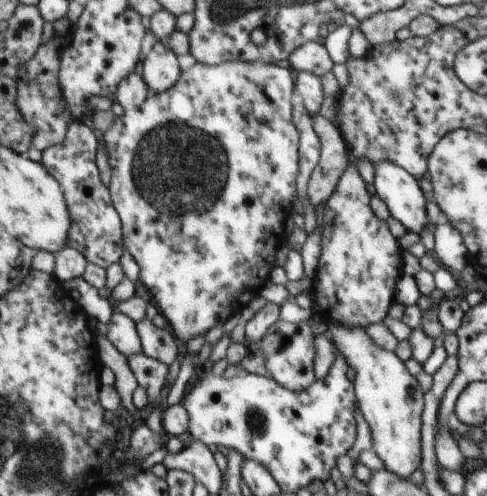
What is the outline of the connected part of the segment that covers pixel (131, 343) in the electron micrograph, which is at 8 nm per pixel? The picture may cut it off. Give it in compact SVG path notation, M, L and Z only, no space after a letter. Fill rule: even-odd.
M113 313L108 327L107 339L111 339L119 352L127 358L144 352L137 322L133 321L133 318L129 318L127 314Z

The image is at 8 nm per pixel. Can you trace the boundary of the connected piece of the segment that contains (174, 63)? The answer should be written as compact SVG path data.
M165 41L152 46L150 53L142 62L142 74L149 85L150 92L169 91L178 83L182 75L177 53Z

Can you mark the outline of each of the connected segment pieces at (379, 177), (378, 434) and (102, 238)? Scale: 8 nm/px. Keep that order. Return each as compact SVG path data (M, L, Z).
M381 161L374 166L373 188L376 195L383 200L391 217L398 220L406 232L419 234L427 225L427 214L425 214L425 200L419 190L419 184L413 177L391 161Z
M331 323L328 328L338 350L347 360L347 366L355 372L355 398L360 415L370 428L372 451L382 460L385 470L407 479L420 465L419 428L424 402L417 380L405 370L393 351L376 345L365 328L343 323Z
M73 120L69 125L66 139L61 144L42 152L42 162L44 167L59 180L66 192L72 216L68 246L80 250L90 263L108 269L123 258L126 246L122 216L115 208L110 188L101 180L101 172L97 166L99 143L100 140L97 140L95 132L87 124Z

